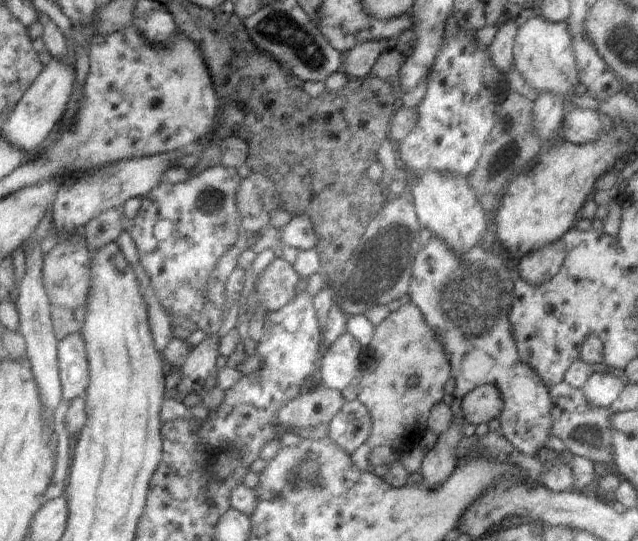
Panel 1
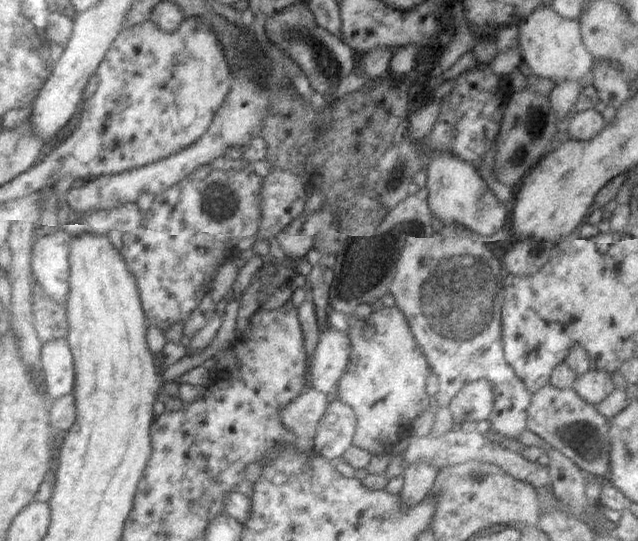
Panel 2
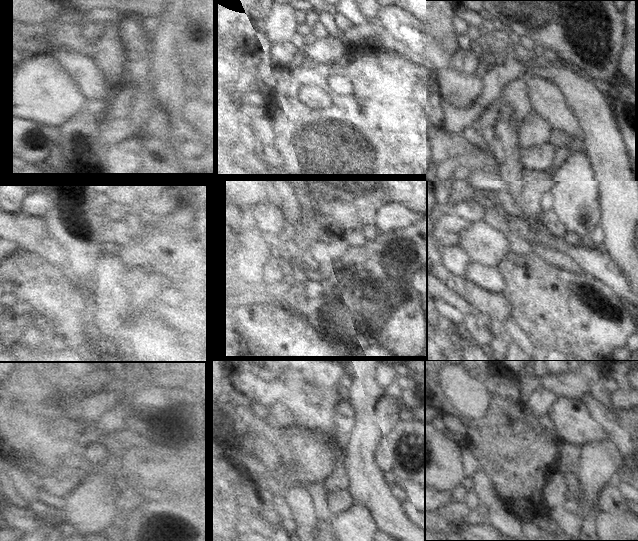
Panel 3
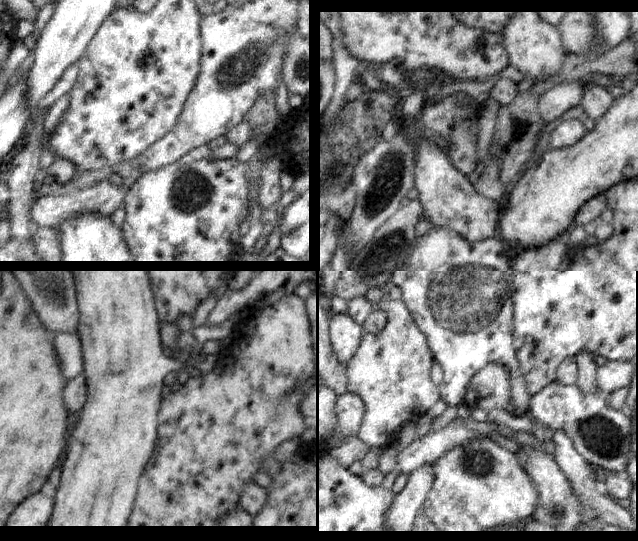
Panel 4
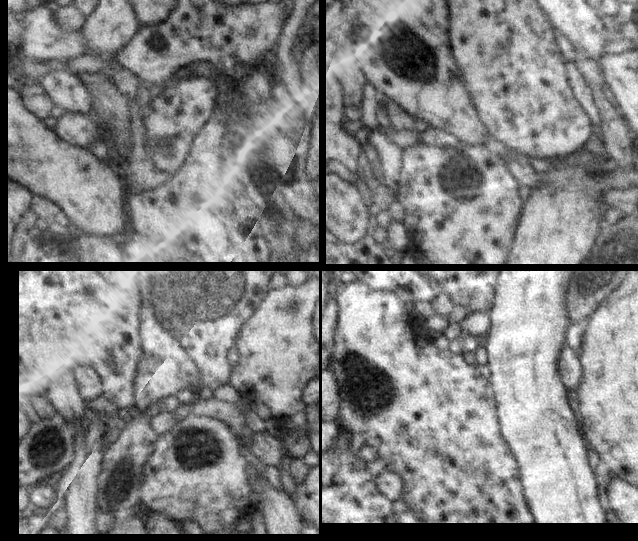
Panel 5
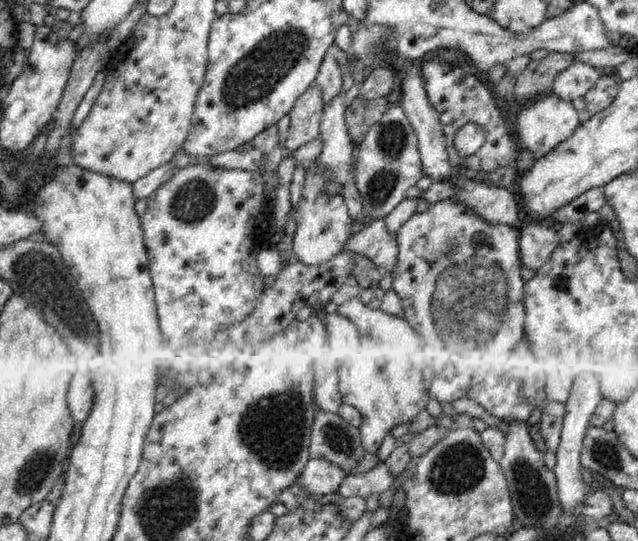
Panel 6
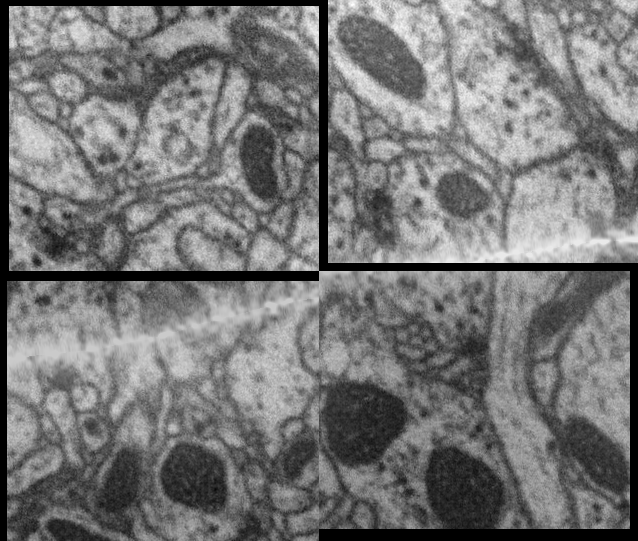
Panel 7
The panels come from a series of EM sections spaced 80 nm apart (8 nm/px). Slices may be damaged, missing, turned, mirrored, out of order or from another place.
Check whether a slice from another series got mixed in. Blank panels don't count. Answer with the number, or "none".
3

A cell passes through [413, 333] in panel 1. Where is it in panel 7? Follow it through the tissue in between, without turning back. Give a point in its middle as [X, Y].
[266, 378]

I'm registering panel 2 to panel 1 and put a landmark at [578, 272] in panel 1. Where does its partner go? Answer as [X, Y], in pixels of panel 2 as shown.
[566, 272]

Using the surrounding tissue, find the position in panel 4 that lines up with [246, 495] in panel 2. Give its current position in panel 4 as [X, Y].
[254, 479]

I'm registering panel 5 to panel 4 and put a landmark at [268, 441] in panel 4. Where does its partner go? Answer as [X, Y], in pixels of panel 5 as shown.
[380, 422]

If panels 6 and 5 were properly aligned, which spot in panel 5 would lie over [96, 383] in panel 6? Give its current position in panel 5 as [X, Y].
[549, 351]

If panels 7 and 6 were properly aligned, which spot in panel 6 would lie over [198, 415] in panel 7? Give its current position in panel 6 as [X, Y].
[446, 405]

